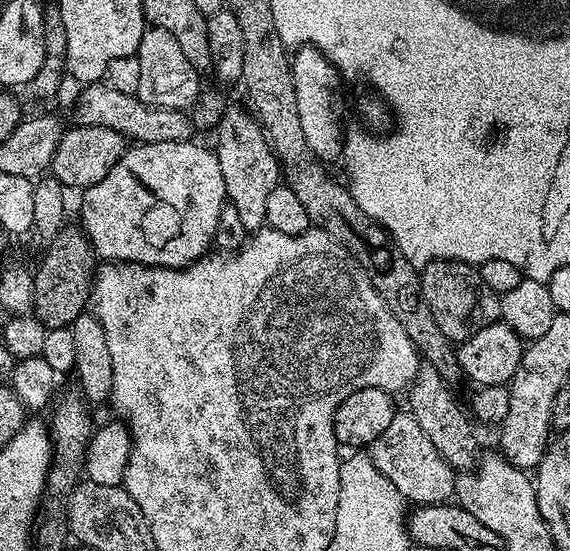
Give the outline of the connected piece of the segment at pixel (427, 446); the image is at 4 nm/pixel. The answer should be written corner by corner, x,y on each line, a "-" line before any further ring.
400,411
393,418
393,422
389,422
385,434
378,436
369,446
369,455
373,466
377,466
377,470
381,470
381,474
385,474
385,478
389,478
389,482
393,482
393,486
397,486
399,493
412,505
445,504
455,495
456,473
451,465
445,462
445,458
441,458
441,454
437,454
433,442
429,442
429,438
425,438
425,430
421,430
421,426
417,426
410,411

